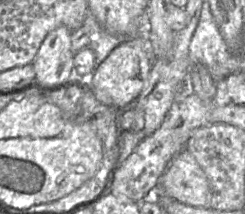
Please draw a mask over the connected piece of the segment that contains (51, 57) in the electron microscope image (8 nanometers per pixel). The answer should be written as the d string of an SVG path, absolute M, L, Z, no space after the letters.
M65 26L46 35L32 62L35 79L31 82L52 89L65 84L75 75L71 35L72 31Z

